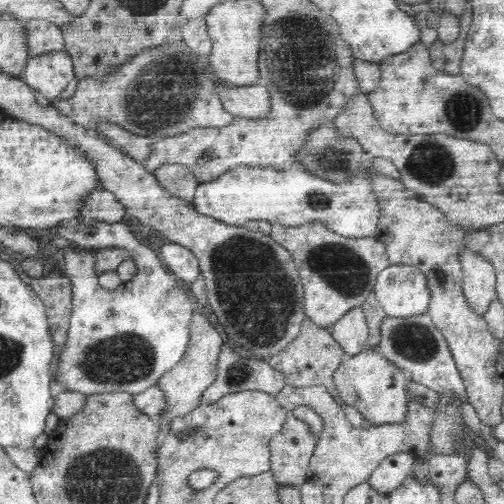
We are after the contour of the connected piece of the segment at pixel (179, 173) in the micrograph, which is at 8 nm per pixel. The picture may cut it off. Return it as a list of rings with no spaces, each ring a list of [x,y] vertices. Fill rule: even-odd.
[[[162,165],[154,170],[153,175],[162,189],[172,193],[172,196],[186,202],[194,199],[199,183],[186,166]]]

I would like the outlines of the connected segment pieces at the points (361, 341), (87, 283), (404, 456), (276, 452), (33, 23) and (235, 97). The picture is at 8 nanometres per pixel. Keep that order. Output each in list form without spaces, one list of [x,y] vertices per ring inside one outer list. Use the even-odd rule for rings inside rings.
[[[360,306],[346,312],[331,327],[334,340],[347,356],[356,356],[364,349],[368,340],[369,329],[366,317]]]
[[[80,216],[65,220],[62,223],[56,225],[56,234],[66,240],[66,243],[77,244],[77,248],[66,247],[64,252],[65,259],[65,272],[64,275],[68,276],[68,279],[72,281],[72,314],[70,314],[70,324],[68,338],[66,338],[66,346],[62,348],[60,352],[60,358],[58,358],[58,364],[56,364],[56,370],[51,370],[53,380],[65,388],[68,391],[76,391],[85,395],[94,395],[94,394],[106,394],[106,393],[115,393],[115,392],[126,392],[133,395],[140,394],[144,390],[148,390],[151,386],[157,384],[160,380],[160,376],[164,372],[168,372],[171,368],[174,368],[176,364],[182,360],[184,353],[187,349],[187,344],[189,343],[190,336],[190,323],[192,315],[196,306],[190,302],[190,299],[180,287],[179,280],[174,273],[169,271],[166,267],[162,265],[162,260],[159,254],[155,254],[152,249],[150,249],[146,244],[142,244],[136,239],[136,236],[132,233],[132,230],[135,225],[127,226],[124,223],[118,222],[116,224],[106,224],[104,222],[98,222],[92,218],[82,218]],[[104,248],[127,248],[131,252],[131,260],[137,266],[136,274],[132,277],[132,280],[123,282],[118,288],[114,290],[108,290],[104,287],[101,287],[98,284],[97,275],[93,266],[95,265],[95,254],[96,250],[101,250]]]
[[[409,452],[391,454],[378,465],[367,481],[376,492],[388,495],[410,475],[415,458]]]
[[[290,412],[280,432],[270,440],[269,471],[279,484],[299,487],[306,482],[312,452],[320,433],[312,433],[308,423],[294,417]]]
[[[40,19],[29,20],[24,23],[23,29],[30,57],[66,50],[61,28],[53,22]]]
[[[203,59],[207,76],[213,80],[217,94],[222,101],[222,106],[232,117],[248,119],[264,119],[271,116],[272,101],[270,94],[264,84],[236,88],[224,87],[214,75],[210,64]]]

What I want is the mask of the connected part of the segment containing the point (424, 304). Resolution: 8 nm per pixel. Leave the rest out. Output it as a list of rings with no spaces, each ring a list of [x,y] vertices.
[[[391,264],[380,271],[373,292],[388,317],[426,313],[430,304],[430,287],[424,273],[409,264]]]

